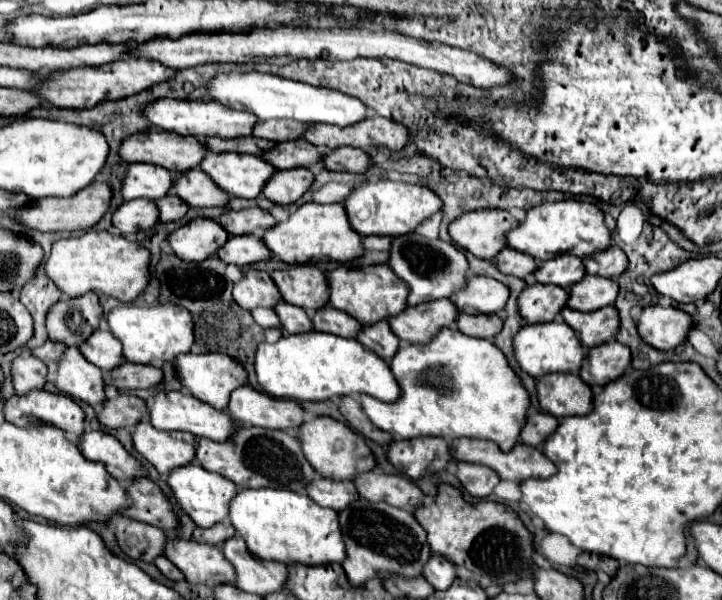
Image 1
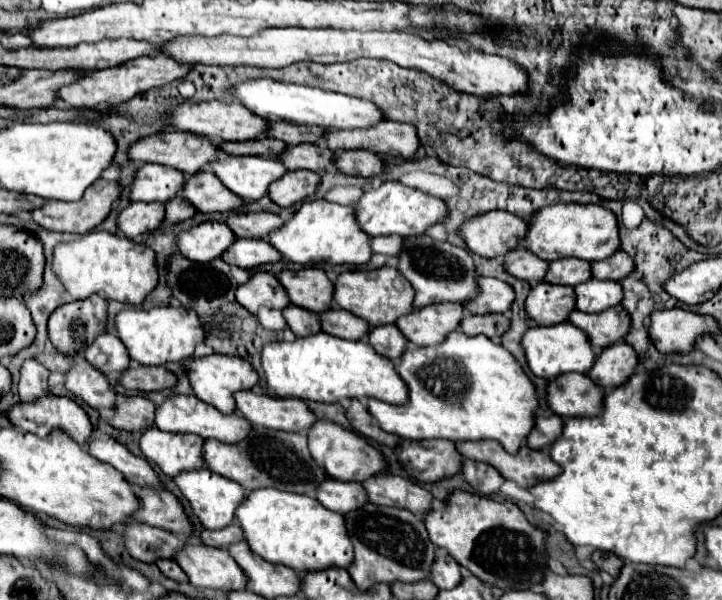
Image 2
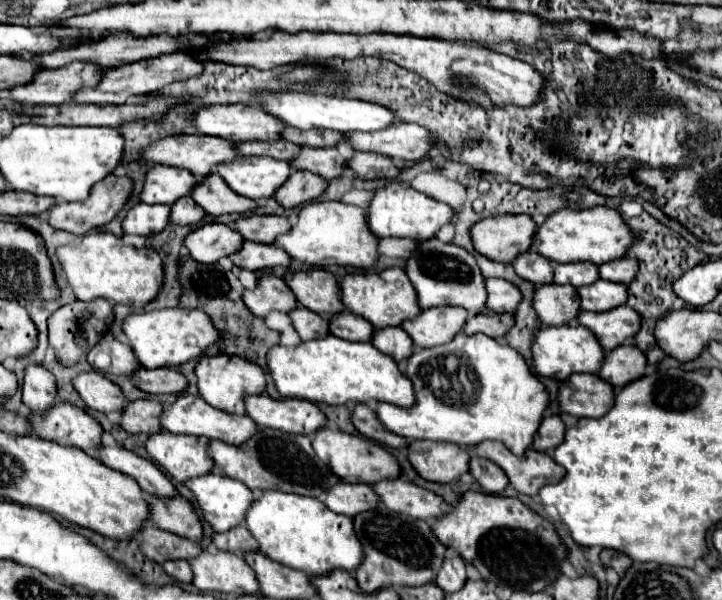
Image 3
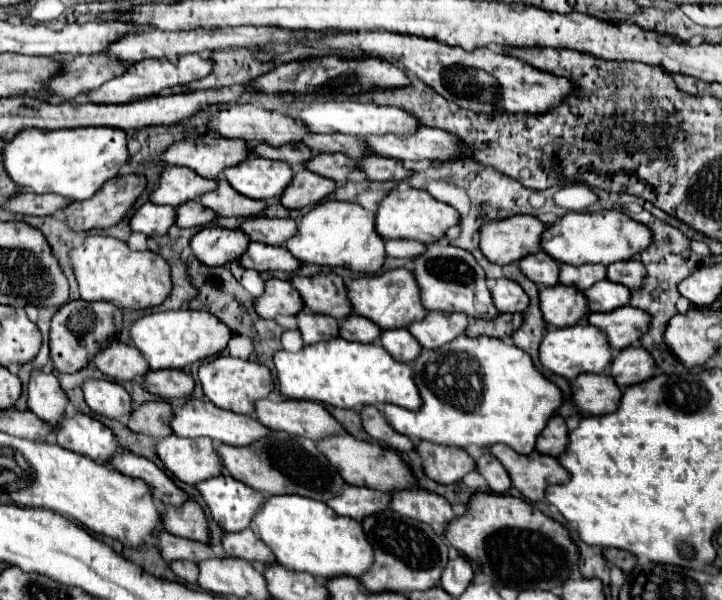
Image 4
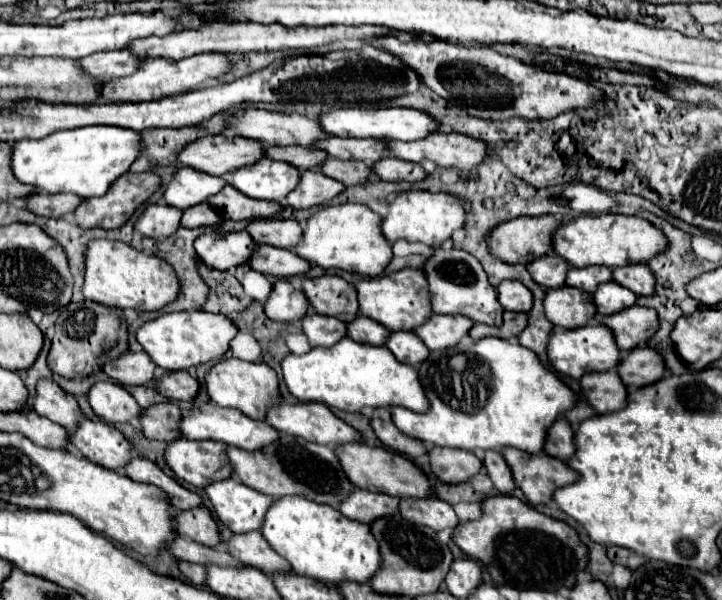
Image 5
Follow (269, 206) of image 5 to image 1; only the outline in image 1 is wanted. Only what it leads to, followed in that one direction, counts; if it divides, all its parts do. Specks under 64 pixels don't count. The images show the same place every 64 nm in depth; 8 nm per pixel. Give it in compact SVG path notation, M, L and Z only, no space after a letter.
M202 168L180 174L174 182L174 192L194 208L218 208L230 202L230 196L222 188L216 188Z

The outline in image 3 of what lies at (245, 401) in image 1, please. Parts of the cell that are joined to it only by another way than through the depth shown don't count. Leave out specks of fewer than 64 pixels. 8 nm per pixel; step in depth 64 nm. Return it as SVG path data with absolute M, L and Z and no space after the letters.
M266 394L262 396L248 396L246 398L248 416L266 428L276 428L292 434L306 434L314 436L320 428L328 424L324 412L308 400L284 398L274 400Z

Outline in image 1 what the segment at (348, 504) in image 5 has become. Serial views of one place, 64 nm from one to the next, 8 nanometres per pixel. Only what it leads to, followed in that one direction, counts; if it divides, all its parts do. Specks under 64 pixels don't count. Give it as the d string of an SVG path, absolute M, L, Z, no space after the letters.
M318 478L306 488L308 496L318 502L320 506L334 508L336 512L344 510L348 504L356 502L360 494L356 492L356 486L352 480L330 480L330 478Z

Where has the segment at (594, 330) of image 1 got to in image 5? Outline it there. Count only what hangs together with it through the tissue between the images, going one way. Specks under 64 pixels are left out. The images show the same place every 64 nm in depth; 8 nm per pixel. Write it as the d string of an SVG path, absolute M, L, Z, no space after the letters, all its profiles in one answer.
M632 306L614 316L598 314L596 320L614 330L614 336L622 354L628 354L630 350L646 344L656 334L656 328L660 326L656 312L644 306Z

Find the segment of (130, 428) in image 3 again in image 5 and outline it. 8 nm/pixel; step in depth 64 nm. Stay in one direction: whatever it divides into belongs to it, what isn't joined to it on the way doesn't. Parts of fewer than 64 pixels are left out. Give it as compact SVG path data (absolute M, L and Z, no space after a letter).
M166 402L166 404L154 404L146 408L140 416L142 432L150 440L160 440L160 442L172 442L182 438L180 432L180 408L178 404Z

